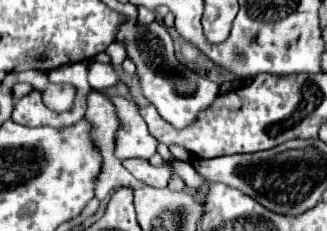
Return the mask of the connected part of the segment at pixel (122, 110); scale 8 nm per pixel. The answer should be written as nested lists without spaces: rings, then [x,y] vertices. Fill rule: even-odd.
[[[108,96],[116,108],[120,128],[114,138],[114,154],[120,160],[126,158],[150,158],[156,154],[156,140],[148,134],[146,122],[142,120],[134,102],[128,102],[122,96]]]

